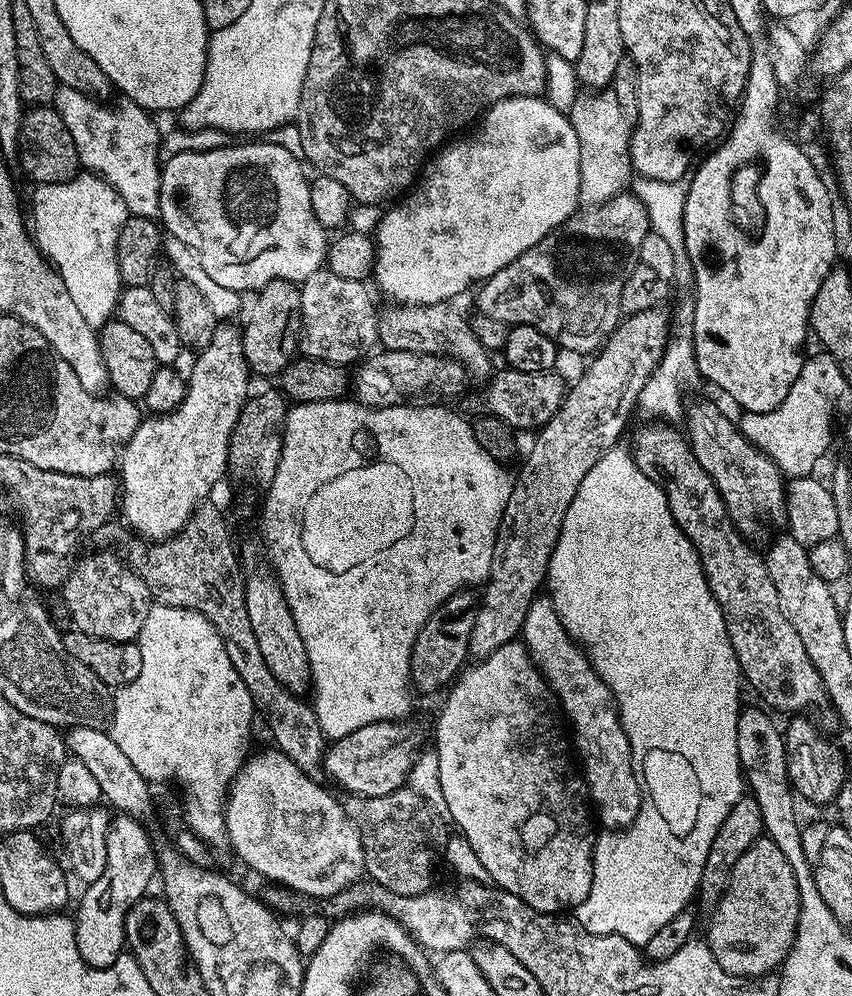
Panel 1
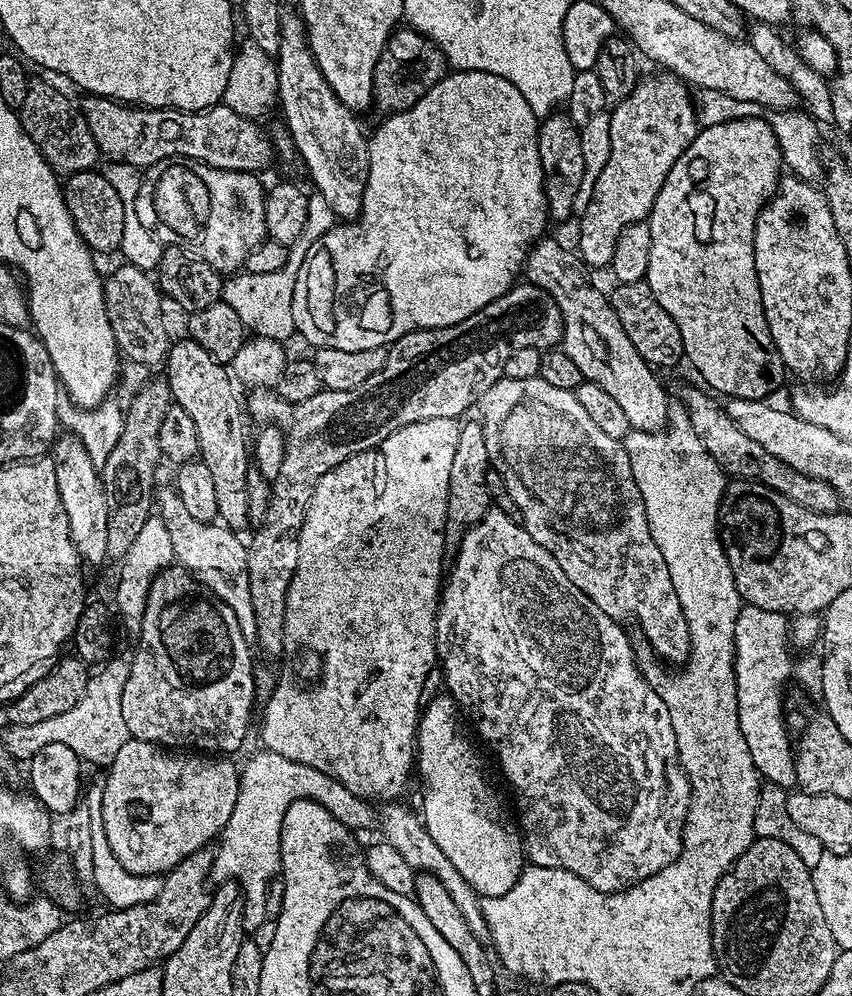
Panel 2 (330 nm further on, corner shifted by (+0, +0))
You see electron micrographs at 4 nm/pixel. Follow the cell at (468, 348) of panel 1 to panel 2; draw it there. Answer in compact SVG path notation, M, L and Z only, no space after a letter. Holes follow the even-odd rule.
M540 375L519 379L497 378L490 386L490 390L486 390L486 394L478 397L478 404L480 404L478 419L482 426L482 434L486 434L486 454L489 465L502 474L502 478L506 482L506 490L510 494L510 498L514 498L520 511L520 520L524 529L530 534L530 538L534 538L534 542L538 542L538 546L542 546L547 552L552 553L554 562L558 562L558 566L562 566L566 578L570 578L570 582L574 582L574 586L578 586L578 590L582 590L582 594L586 594L590 598L590 602L594 602L594 606L598 606L598 610L602 610L602 614L606 614L611 620L617 622L629 620L630 623L637 624L641 634L645 636L641 637L647 641L661 661L667 662L669 665L682 666L692 652L690 626L686 626L686 614L682 614L682 606L678 602L678 594L674 590L674 582L670 578L666 558L662 558L662 550L658 550L658 546L654 542L654 534L650 534L646 506L642 502L638 482L634 482L634 470L630 466L630 458L626 454L623 443L610 438L610 434L604 433L586 415L586 409L578 402L575 391L561 390L558 386L550 386L550 382L546 382Z

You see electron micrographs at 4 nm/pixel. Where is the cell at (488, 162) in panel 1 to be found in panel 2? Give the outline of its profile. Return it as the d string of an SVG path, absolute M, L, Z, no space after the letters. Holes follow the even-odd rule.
M452 70L433 88L426 90L426 94L414 102L414 106L385 115L381 120L384 121L377 126L376 133L371 133L368 141L368 177L360 215L322 234L298 270L294 286L294 322L299 339L312 344L313 349L374 350L392 345L407 332L422 328L445 328L470 318L470 314L482 310L482 306L490 306L490 302L502 298L502 294L512 289L524 271L533 244L545 235L544 227L550 224L542 158L538 152L540 120L534 110L530 110L530 102L522 98L522 90L518 90L514 82L489 72Z

